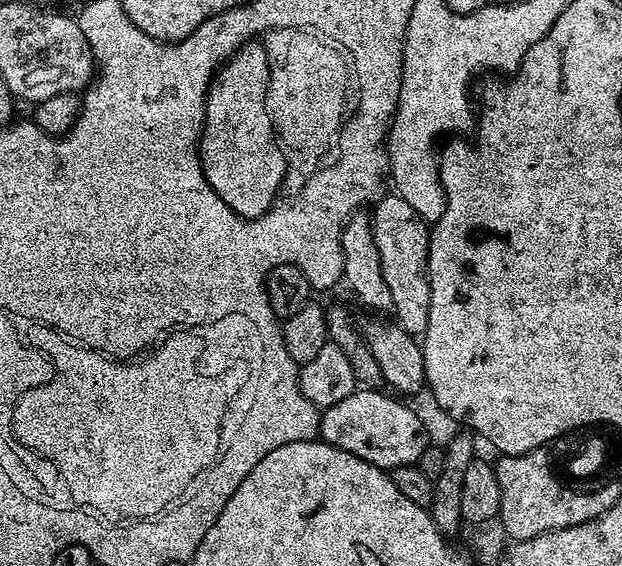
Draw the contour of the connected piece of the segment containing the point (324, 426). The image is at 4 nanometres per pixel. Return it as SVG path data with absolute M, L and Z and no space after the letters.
M356 389L344 397L344 401L325 408L321 412L322 423L318 426L321 442L344 449L344 453L352 453L383 469L413 467L428 446L426 427L421 417L406 404L409 402L393 394L381 395L379 391Z

